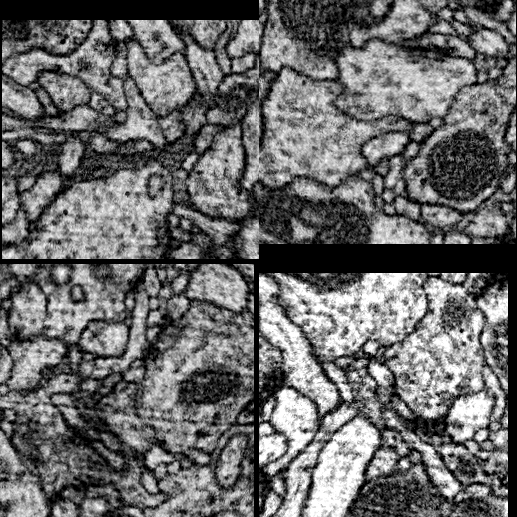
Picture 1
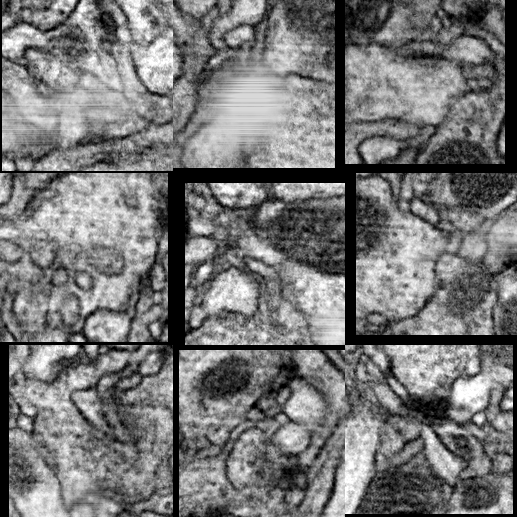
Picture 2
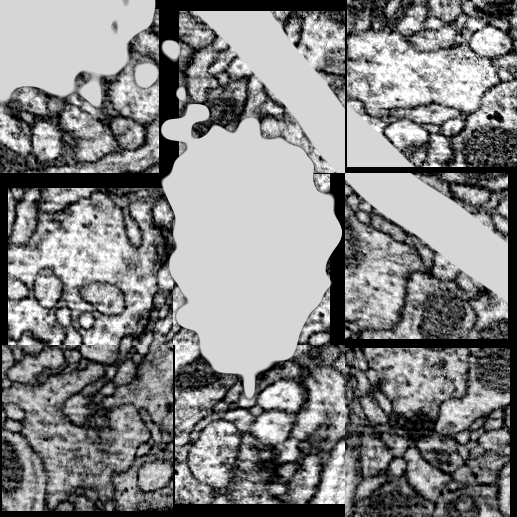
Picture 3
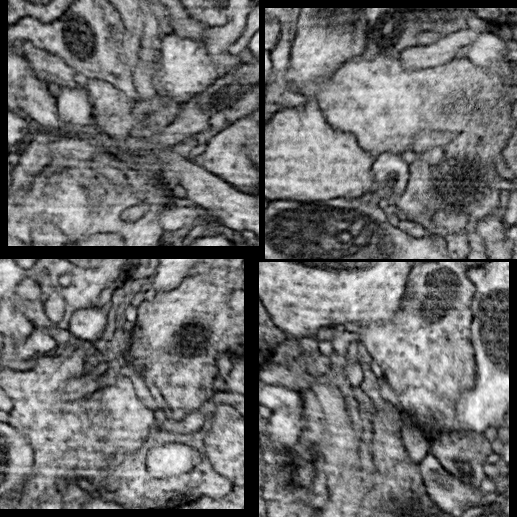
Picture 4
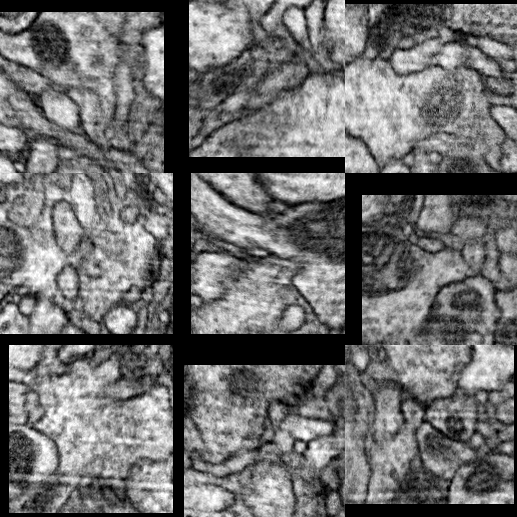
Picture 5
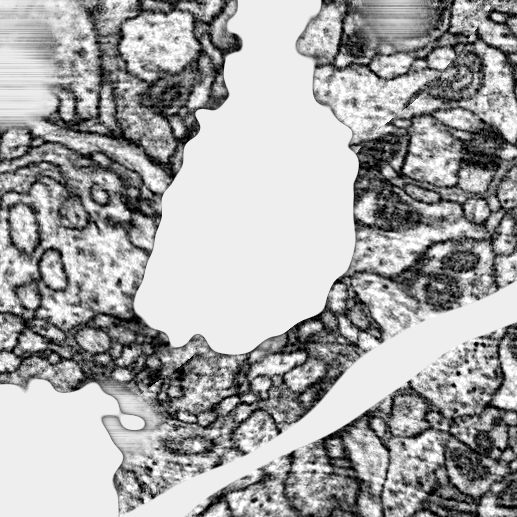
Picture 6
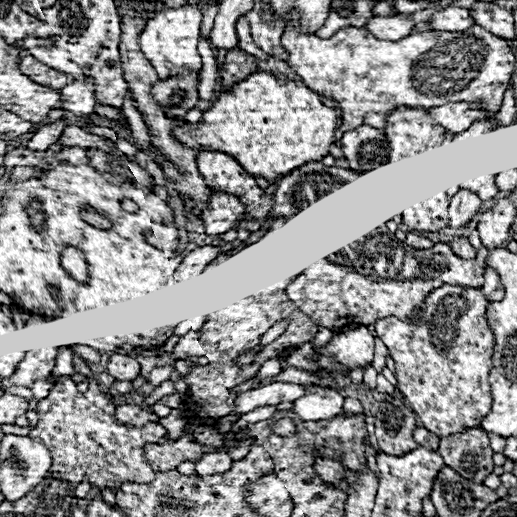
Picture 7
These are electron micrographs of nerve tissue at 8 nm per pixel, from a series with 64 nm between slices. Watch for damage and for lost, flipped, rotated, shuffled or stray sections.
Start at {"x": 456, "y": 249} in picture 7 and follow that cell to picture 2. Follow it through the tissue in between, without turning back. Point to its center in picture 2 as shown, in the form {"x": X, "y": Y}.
{"x": 473, "y": 246}

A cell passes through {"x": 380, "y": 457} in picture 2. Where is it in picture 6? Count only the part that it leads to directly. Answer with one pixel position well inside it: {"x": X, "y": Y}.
{"x": 410, "y": 413}

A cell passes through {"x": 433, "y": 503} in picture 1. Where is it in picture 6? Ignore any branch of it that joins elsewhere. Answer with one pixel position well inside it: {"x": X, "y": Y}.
{"x": 460, "y": 510}

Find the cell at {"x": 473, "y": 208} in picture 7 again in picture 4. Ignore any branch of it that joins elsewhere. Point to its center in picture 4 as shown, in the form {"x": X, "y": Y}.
{"x": 450, "y": 221}

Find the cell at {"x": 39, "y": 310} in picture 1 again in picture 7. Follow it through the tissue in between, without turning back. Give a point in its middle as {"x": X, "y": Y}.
{"x": 39, "y": 364}

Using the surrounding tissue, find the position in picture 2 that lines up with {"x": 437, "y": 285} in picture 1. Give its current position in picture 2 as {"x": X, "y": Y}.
{"x": 452, "y": 263}

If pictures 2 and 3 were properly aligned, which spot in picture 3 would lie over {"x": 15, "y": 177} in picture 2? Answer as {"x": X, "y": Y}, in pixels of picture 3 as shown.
{"x": 19, "y": 208}

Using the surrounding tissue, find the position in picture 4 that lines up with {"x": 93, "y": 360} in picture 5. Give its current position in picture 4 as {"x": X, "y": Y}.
{"x": 55, "y": 358}

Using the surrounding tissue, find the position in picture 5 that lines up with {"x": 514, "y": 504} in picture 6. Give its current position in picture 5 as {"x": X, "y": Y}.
{"x": 483, "y": 488}

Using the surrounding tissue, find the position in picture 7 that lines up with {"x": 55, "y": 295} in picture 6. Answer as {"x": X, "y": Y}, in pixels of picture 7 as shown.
{"x": 82, "y": 293}

